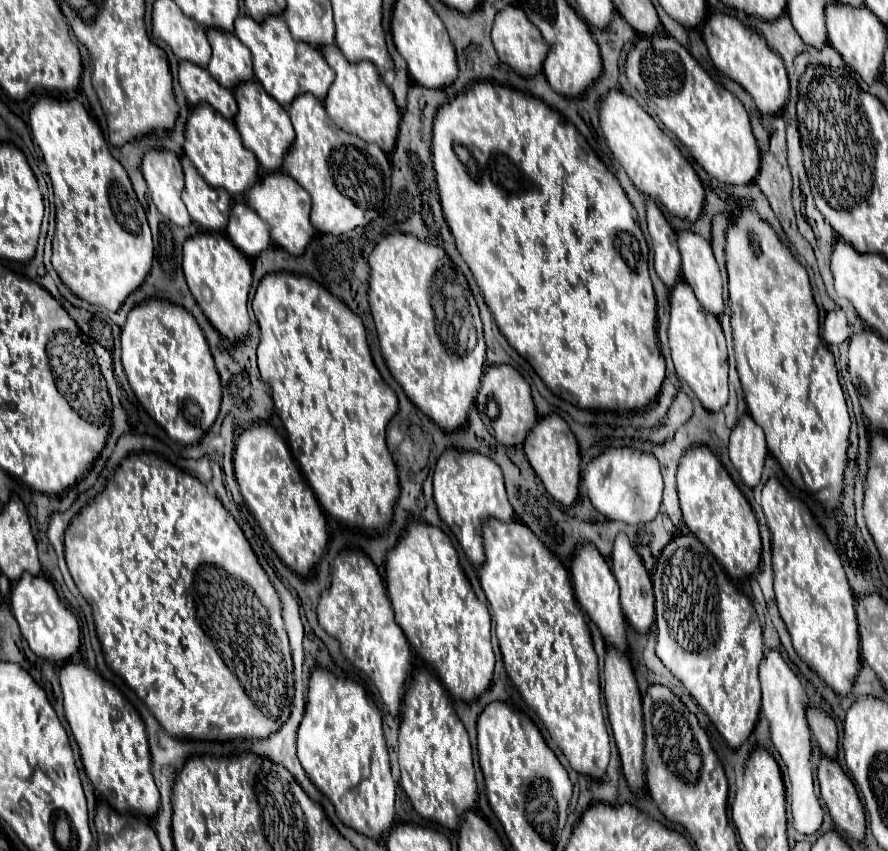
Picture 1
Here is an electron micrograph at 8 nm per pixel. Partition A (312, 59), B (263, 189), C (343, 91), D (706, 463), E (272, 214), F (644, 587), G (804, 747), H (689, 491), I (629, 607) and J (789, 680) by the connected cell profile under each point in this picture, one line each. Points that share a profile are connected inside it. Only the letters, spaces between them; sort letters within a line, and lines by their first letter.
A
B E
C
D H
F I
G J

